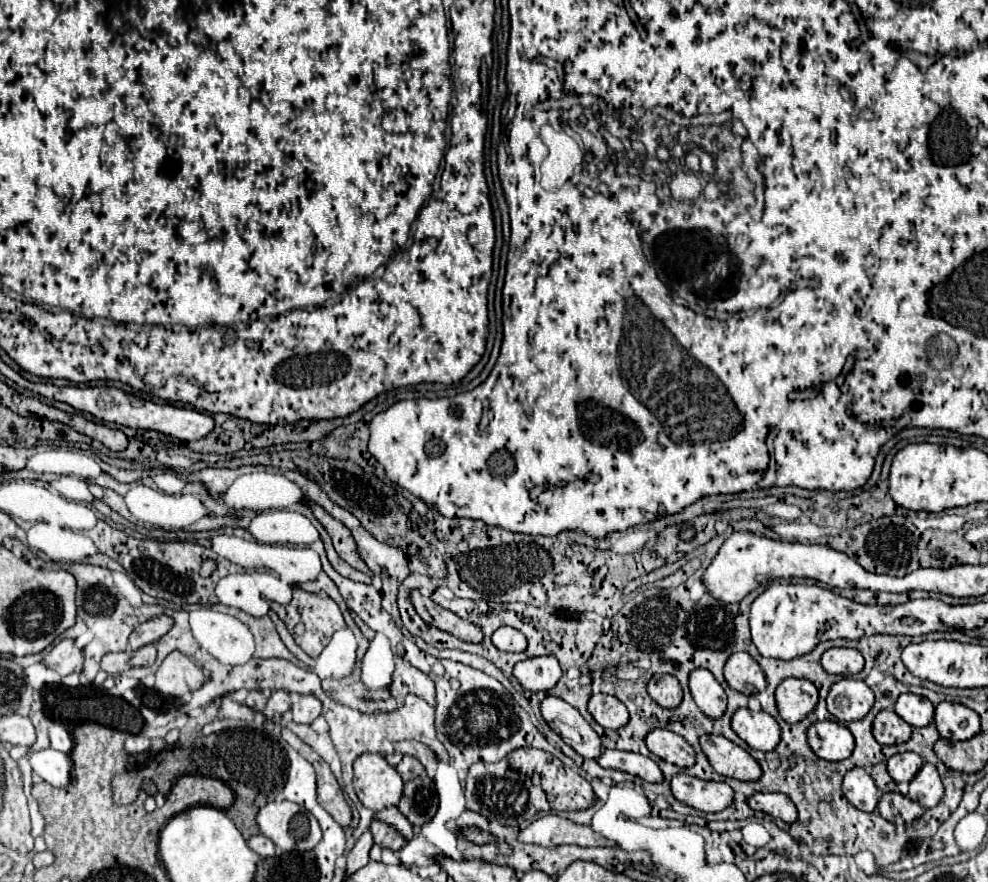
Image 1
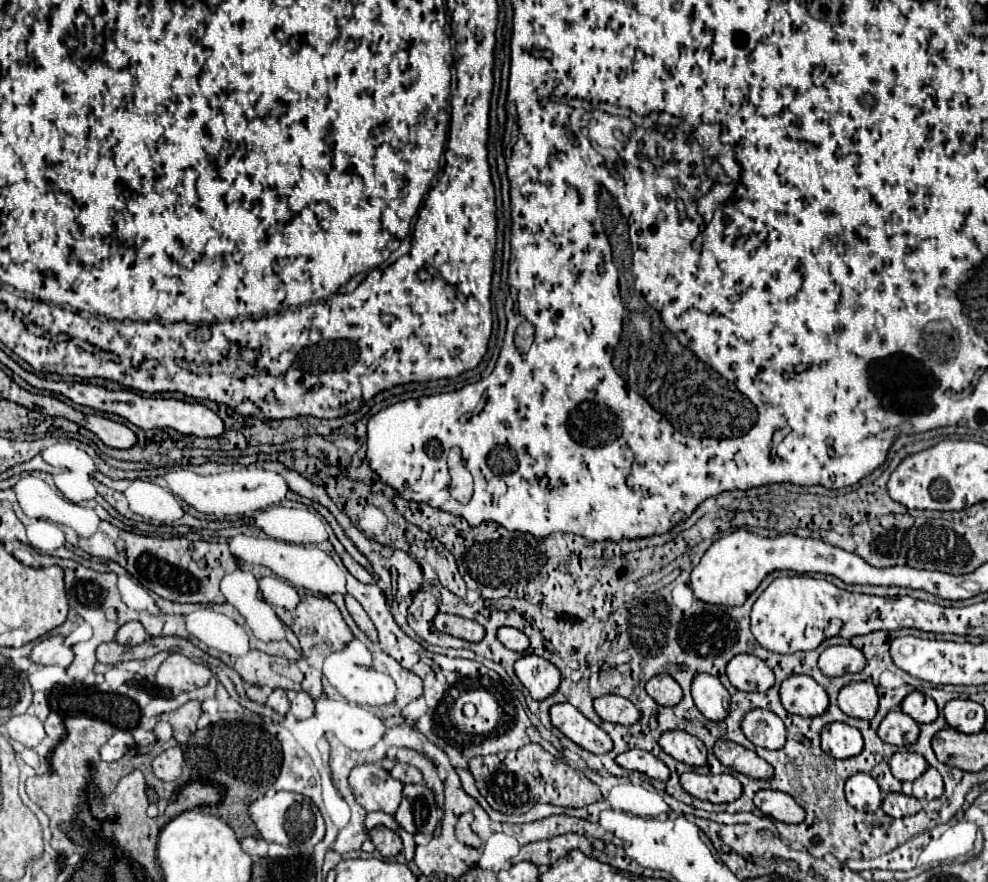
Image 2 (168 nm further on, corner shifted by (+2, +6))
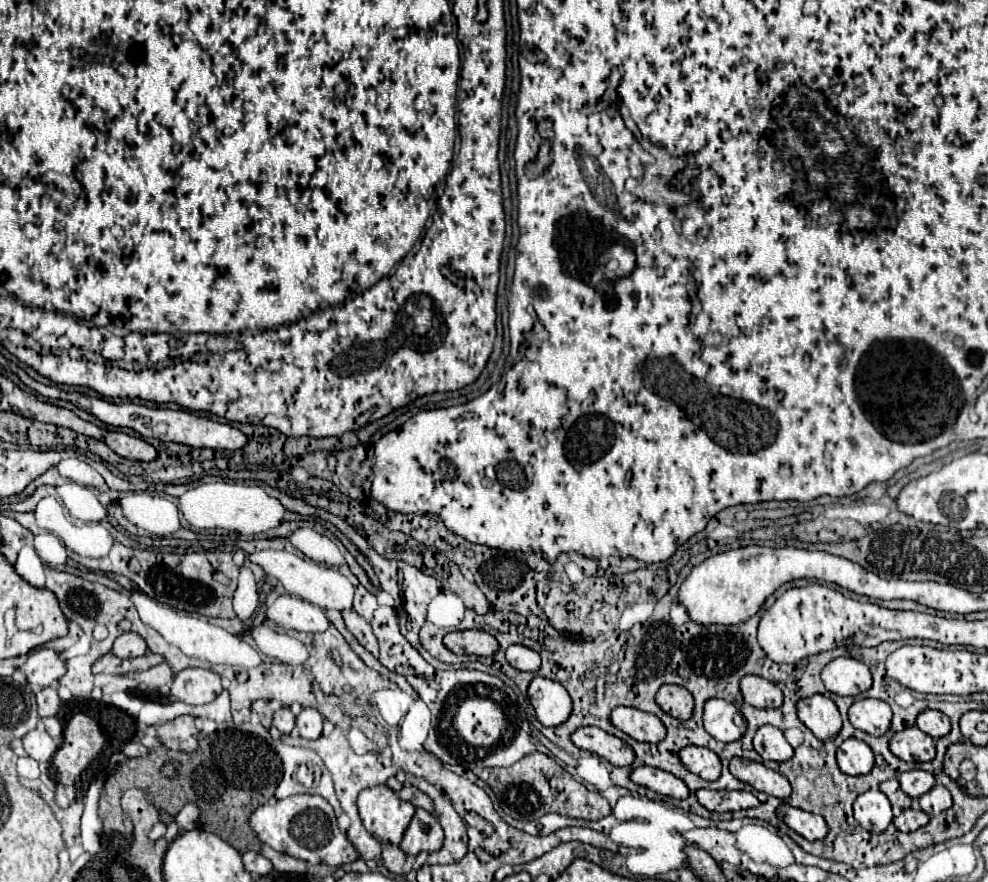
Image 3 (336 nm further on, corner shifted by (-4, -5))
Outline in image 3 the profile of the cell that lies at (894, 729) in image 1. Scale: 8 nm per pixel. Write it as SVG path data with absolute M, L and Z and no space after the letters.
M917 726L897 732L891 742L891 752L905 762L931 762L935 758L935 740L923 734Z

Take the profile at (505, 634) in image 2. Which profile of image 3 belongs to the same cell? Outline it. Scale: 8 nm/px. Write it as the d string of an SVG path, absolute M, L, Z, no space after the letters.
M509 646L507 648L507 662L521 672L537 672L541 666L541 658L535 650L527 648L527 646Z

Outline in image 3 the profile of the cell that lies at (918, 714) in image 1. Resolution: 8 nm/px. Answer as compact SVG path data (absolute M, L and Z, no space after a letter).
M925 710L925 712L921 712L919 718L917 718L917 728L937 740L937 738L943 738L943 736L949 734L951 722L949 722L949 718L947 718L943 712L939 712L939 710Z

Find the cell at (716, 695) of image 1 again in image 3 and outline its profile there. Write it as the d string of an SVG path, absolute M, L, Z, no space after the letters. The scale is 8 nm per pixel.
M711 698L703 712L705 730L719 742L735 742L747 732L743 714L727 700Z

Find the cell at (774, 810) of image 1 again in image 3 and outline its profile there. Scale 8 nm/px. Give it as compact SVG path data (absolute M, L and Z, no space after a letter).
M781 804L777 808L777 816L791 828L795 830L797 834L801 834L803 838L807 840L823 840L827 836L827 824L825 824L825 818L819 816L819 814L813 814L813 812L805 812L801 808L795 808L791 804Z

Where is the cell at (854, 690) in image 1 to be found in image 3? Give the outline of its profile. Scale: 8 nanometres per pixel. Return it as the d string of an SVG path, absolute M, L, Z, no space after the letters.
M855 700L849 708L849 720L855 728L867 734L883 736L891 726L891 708L883 700Z

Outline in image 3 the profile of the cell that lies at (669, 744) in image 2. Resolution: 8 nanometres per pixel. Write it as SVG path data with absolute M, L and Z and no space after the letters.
M687 746L681 750L681 762L687 770L701 776L703 780L717 780L721 776L721 760L709 748Z

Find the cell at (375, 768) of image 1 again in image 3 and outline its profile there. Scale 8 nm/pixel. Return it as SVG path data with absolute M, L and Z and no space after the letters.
M385 784L363 790L357 804L363 826L379 842L399 844L411 818L415 816L415 806L399 800L399 796Z

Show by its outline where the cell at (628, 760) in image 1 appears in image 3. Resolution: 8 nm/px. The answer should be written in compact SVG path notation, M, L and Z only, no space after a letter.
M651 766L635 768L631 774L631 780L635 784L647 786L649 790L663 794L663 796L671 796L671 798L679 798L679 800L689 796L689 788L681 778L673 776L671 772L659 770L659 768L651 768Z

